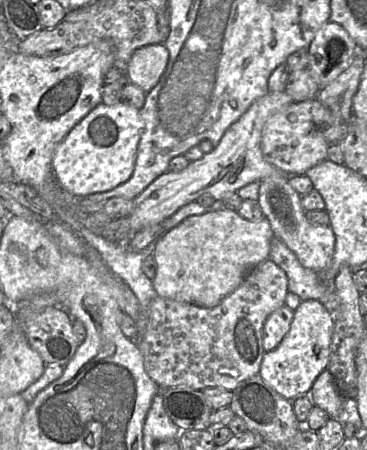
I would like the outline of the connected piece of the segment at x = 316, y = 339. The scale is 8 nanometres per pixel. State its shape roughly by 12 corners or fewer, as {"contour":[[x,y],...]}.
{"contour":[[304,300],[258,375],[293,402],[327,369],[334,321]]}

